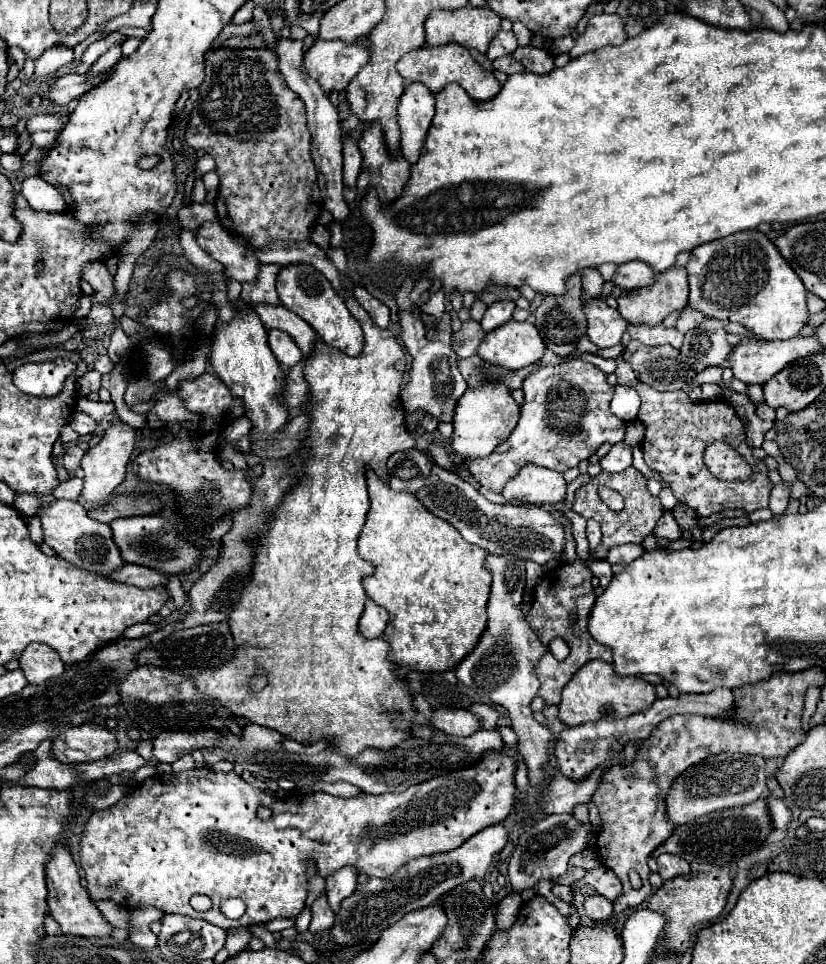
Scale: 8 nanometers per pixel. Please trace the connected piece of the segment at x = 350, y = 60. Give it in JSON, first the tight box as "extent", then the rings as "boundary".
{"extent":[305,36,369,92],"boundary":[[[361,36],[355,44],[345,44],[343,40],[323,42],[317,40],[305,52],[307,74],[319,80],[325,92],[345,90],[353,76],[369,62],[369,38]]]}

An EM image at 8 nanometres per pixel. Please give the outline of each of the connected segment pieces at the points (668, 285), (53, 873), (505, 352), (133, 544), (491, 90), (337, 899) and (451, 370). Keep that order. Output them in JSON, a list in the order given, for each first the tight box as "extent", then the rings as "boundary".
[{"extent":[617,268,687,326],"boundary":[[[669,268],[663,274],[655,276],[655,284],[647,286],[647,288],[635,288],[635,290],[627,290],[617,298],[619,304],[619,314],[631,324],[631,326],[657,326],[663,322],[665,316],[669,316],[671,312],[679,312],[687,306],[687,270],[685,268]]]},{"extent":[47,844,113,938],"boundary":[[[59,844],[53,852],[53,858],[47,868],[47,886],[49,886],[49,914],[53,920],[61,926],[61,932],[65,936],[83,936],[83,938],[103,938],[113,934],[113,926],[105,920],[105,916],[99,912],[99,908],[91,902],[89,892],[79,884],[79,872],[77,866],[69,854],[69,848],[65,844]]]},{"extent":[479,320,545,370],"boundary":[[[509,320],[507,324],[503,324],[503,328],[497,328],[483,338],[479,356],[491,364],[517,370],[537,362],[545,354],[545,350],[545,342],[539,336],[535,324],[531,324],[529,320]]]},{"extent":[109,516,201,574],"boundary":[[[135,516],[135,518],[117,518],[109,526],[113,530],[113,540],[119,546],[125,562],[151,566],[167,574],[185,574],[199,568],[197,562],[201,560],[201,554],[191,542],[177,538],[173,522],[167,522],[159,516]]]},{"extent":[397,42,501,100],"boundary":[[[455,42],[441,44],[441,46],[435,46],[435,48],[421,46],[417,50],[411,50],[409,54],[405,54],[397,62],[397,70],[409,82],[423,82],[423,84],[427,84],[427,88],[431,92],[435,92],[435,94],[443,86],[447,86],[451,82],[461,84],[473,100],[491,100],[501,90],[501,84],[495,80],[495,76],[489,70],[485,70],[481,64],[477,64],[471,58],[471,54],[469,54],[467,48],[463,48],[461,44],[455,44]]]},{"extent":[327,868,357,914],"boundary":[[[341,868],[339,872],[327,878],[327,902],[335,914],[341,910],[341,902],[347,896],[351,896],[355,888],[357,888],[355,868]]]},{"extent":[401,306,467,422],"boundary":[[[413,306],[411,310],[401,312],[401,340],[407,348],[407,352],[413,356],[411,362],[411,376],[407,386],[401,390],[401,402],[405,406],[407,412],[413,412],[417,408],[425,410],[427,414],[435,416],[437,420],[443,422],[451,422],[453,416],[453,408],[457,404],[457,400],[463,396],[463,392],[467,390],[467,382],[463,380],[459,368],[457,368],[457,354],[451,348],[451,316],[449,312],[445,312],[437,324],[437,340],[427,340],[425,338],[425,326],[419,320],[417,314],[417,306]]]}]

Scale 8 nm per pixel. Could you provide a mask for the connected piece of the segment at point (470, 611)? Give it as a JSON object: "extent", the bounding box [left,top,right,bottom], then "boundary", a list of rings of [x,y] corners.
{"extent":[359,468,491,672],"boundary":[[[371,468],[365,472],[365,478],[369,488],[369,512],[359,536],[359,554],[375,566],[375,572],[363,578],[363,586],[367,596],[391,616],[385,630],[391,646],[389,660],[419,672],[443,672],[455,668],[455,664],[475,648],[475,640],[479,640],[483,626],[487,626],[485,606],[491,588],[491,572],[485,564],[487,552],[467,544],[451,524],[427,512],[415,494],[393,490],[387,482],[377,478]]]}

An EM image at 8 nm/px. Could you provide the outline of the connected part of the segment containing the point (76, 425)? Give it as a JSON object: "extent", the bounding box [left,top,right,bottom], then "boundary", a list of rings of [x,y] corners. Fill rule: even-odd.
{"extent":[69,412,97,438],"boundary":[[[73,412],[69,418],[69,424],[81,438],[89,438],[97,430],[97,422],[83,412]]]}

